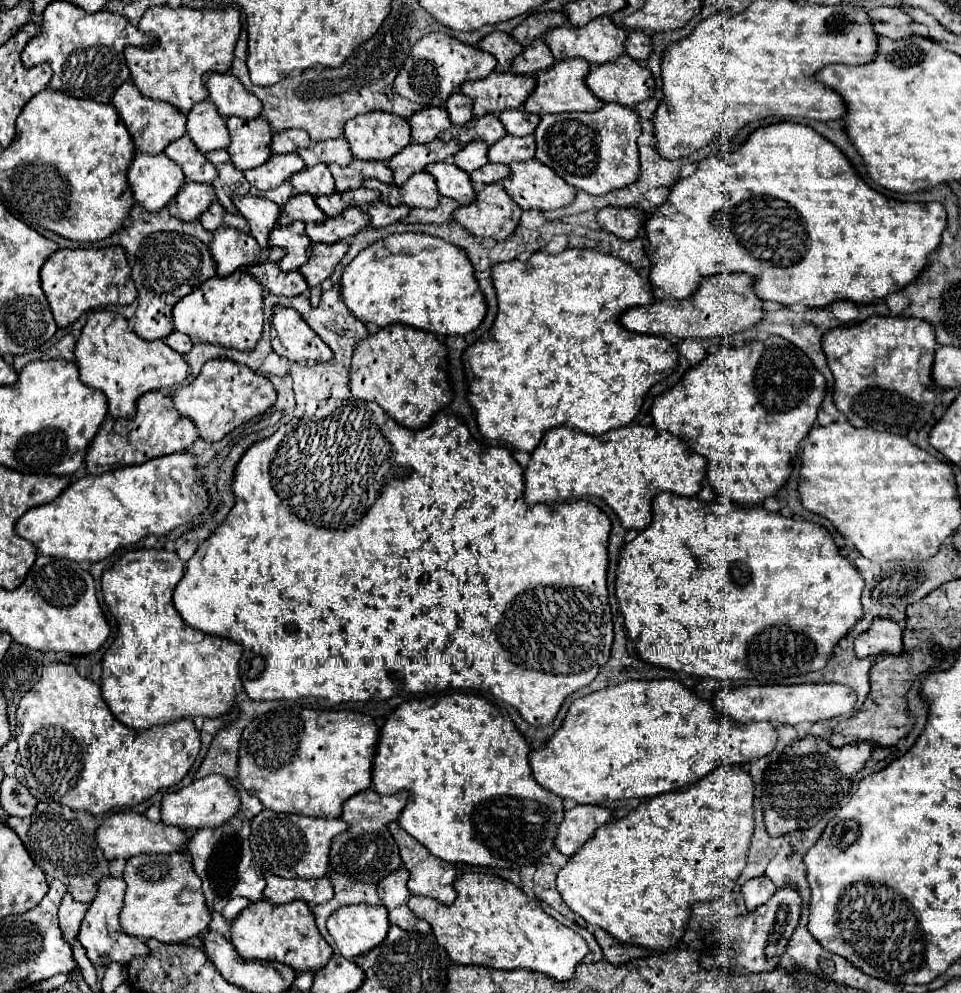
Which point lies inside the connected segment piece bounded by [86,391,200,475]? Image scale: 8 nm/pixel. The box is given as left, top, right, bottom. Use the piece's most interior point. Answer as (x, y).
(157, 429)

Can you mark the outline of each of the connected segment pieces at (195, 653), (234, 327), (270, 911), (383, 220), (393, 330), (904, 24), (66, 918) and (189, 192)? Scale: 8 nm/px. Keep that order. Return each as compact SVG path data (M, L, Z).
M132 549L102 575L104 601L110 613L118 621L118 637L112 647L104 653L102 661L102 697L108 703L114 717L132 729L150 729L156 725L166 725L178 719L194 717L222 717L234 705L238 693L242 693L240 681L240 655L242 645L204 635L192 629L178 615L172 603L172 591L184 575L184 563L176 553L166 549Z
M244 269L228 277L212 277L204 281L198 291L192 291L174 307L174 327L180 333L190 335L194 341L206 341L220 347L230 347L238 351L250 351L258 345L262 337L262 285L248 275Z
M250 903L232 923L232 943L246 961L280 961L294 967L298 973L320 971L332 957L332 947L320 935L314 915L306 903L286 903L272 907L270 903Z
M364 203L362 211L366 211L370 215L370 225L372 227L388 227L396 221L402 221L404 217L408 217L410 209L406 205L398 205L398 207L390 207L386 203Z
M404 325L382 327L376 335L370 335L368 339L356 345L350 371L350 391L354 399L376 401L402 427L424 429L430 425L434 413L438 413L440 409L444 409L444 405L452 401L452 387L448 375L448 347L440 343L436 335L416 331L414 327Z
M880 7L872 9L870 19L874 19L874 27L878 35L884 35L888 39L906 39L912 37L912 17L896 7Z
M64 895L62 905L60 905L60 929L62 929L64 941L70 947L72 947L74 937L78 935L78 929L80 929L80 923L84 919L84 913L86 913L86 905L76 903L72 897Z
M184 183L178 195L170 201L168 211L170 215L182 219L182 221L192 221L198 219L198 215L204 213L204 209L210 207L214 201L216 193L212 185L200 185L200 183Z

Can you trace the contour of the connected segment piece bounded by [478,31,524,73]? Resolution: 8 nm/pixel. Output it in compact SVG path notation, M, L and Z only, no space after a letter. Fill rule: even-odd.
M494 31L494 33L486 35L478 43L478 47L492 53L498 59L498 65L496 65L498 73L510 71L510 65L512 65L514 57L524 51L524 47L520 43L516 43L508 33L502 33L502 31Z

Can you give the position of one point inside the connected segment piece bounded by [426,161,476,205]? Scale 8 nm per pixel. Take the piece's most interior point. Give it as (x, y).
(452, 182)

